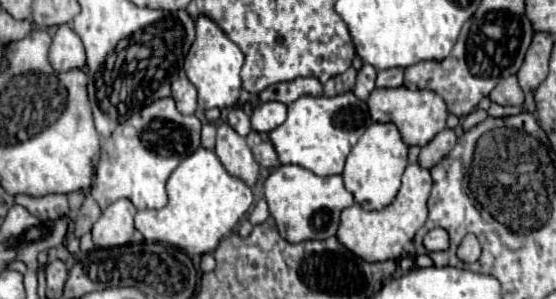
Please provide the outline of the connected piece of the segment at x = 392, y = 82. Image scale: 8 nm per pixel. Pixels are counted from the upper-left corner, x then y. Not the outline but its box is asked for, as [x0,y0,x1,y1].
[377,67,403,87]

